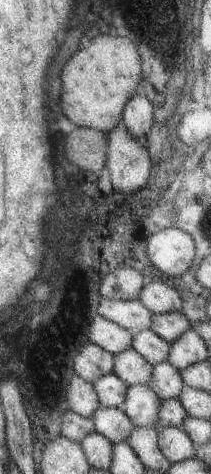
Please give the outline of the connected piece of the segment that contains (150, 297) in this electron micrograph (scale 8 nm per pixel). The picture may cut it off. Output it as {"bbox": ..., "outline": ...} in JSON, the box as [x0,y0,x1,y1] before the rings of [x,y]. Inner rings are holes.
{"bbox":[138,280,182,314],"outline":[[[150,280],[144,290],[138,296],[138,302],[142,306],[146,306],[152,314],[170,314],[170,312],[180,312],[182,310],[182,300],[180,300],[180,292],[176,292],[176,288],[164,284],[164,282],[156,282]]]}

